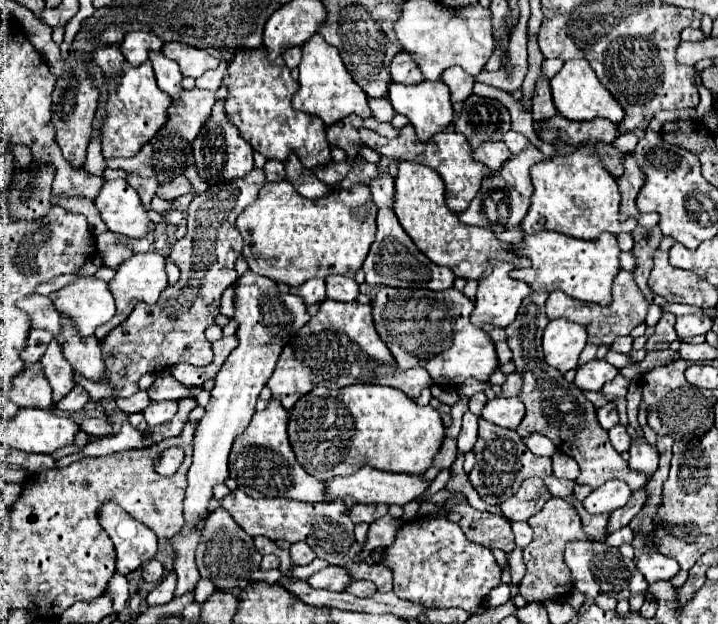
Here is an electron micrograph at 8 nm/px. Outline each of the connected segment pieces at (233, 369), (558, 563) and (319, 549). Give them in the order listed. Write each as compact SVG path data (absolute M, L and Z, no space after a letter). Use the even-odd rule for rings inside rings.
M245 270L237 276L233 284L235 314L233 320L239 324L235 336L239 346L229 354L227 362L215 376L215 388L211 390L211 400L207 404L205 416L197 422L195 442L193 442L193 464L189 468L187 496L185 496L185 526L175 536L189 536L199 522L209 516L209 500L213 498L213 486L223 484L229 476L227 458L233 440L247 428L255 412L255 402L259 392L273 374L275 362L293 334L309 322L309 314L299 296L281 294L277 284L265 276Z
M549 498L545 506L535 516L531 516L527 522L533 528L533 540L531 544L523 548L523 560L527 566L527 572L521 580L521 596L527 602L563 600L571 592L571 574L563 562L565 544L571 540L591 540L591 538L583 532L573 504L561 498Z
M237 490L223 498L223 508L235 518L235 522L249 536L267 536L271 540L287 540L287 542L307 542L315 554L329 564L343 566L353 560L353 556L361 550L353 536L353 524L349 520L349 510L343 500L333 502L295 502L289 498L251 498L245 492Z

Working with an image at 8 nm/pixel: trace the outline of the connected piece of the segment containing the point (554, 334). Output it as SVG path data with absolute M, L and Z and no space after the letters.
M551 320L543 334L543 352L545 362L557 368L561 374L577 368L579 354L587 344L585 328L571 324L569 320Z

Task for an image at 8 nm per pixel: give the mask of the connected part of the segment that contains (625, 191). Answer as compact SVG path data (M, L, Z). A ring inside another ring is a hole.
M627 154L627 158L625 158L625 174L617 180L617 184L619 184L619 190L621 190L619 216L635 218L635 212L637 212L635 198L637 198L641 186L643 186L643 172L637 168L631 154Z

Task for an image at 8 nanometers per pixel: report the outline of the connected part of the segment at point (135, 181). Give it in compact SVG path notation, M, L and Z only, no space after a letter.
M127 174L127 182L137 190L137 194L141 196L141 202L145 206L145 210L149 210L149 204L151 204L151 198L155 196L157 192L157 180L155 178L139 178L137 174Z

